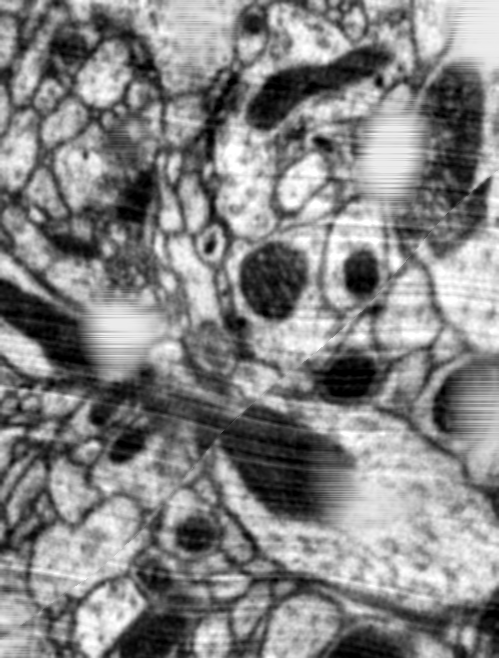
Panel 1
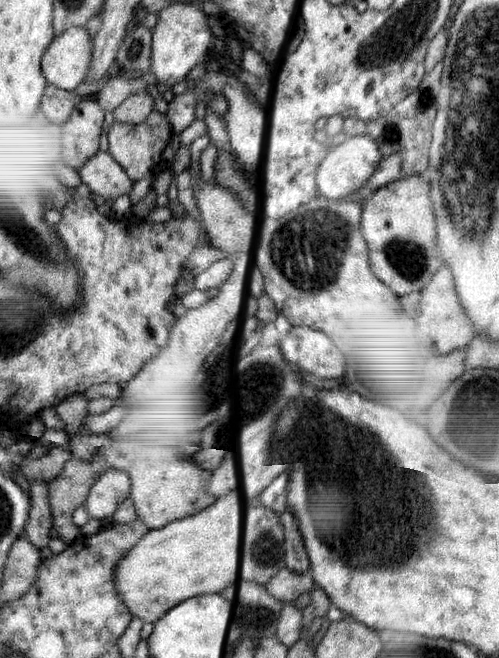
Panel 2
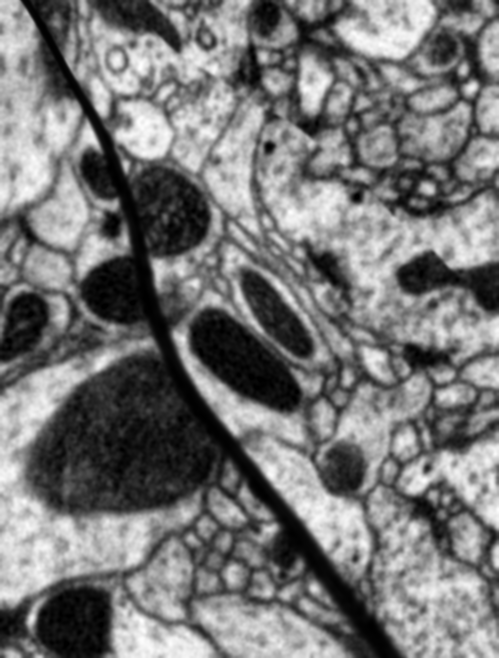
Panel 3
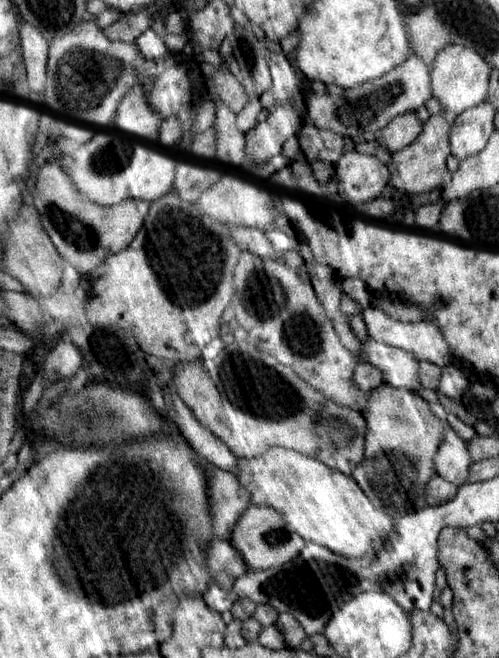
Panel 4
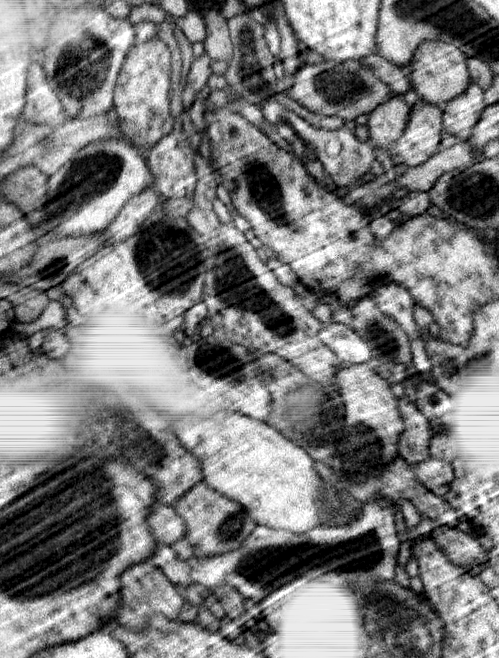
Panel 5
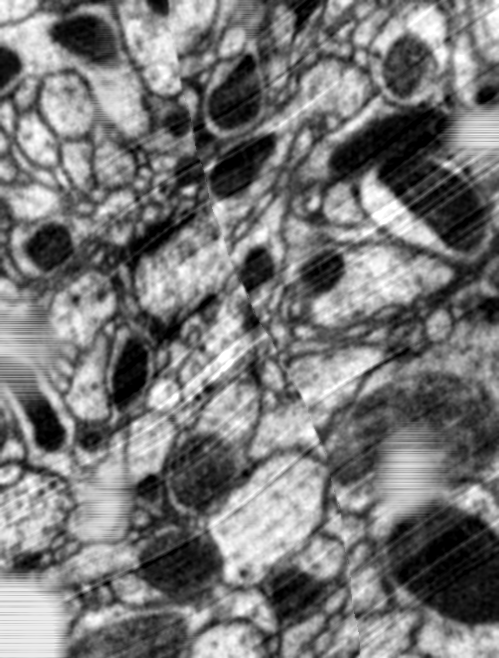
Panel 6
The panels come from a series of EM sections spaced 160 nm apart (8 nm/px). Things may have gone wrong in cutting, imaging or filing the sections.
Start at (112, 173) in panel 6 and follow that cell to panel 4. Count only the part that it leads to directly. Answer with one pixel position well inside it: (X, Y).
(400, 132)

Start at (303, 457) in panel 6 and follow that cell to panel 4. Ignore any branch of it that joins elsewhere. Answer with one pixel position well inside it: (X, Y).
(322, 506)

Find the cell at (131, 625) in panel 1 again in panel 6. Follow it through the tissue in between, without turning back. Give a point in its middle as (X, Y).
(229, 655)

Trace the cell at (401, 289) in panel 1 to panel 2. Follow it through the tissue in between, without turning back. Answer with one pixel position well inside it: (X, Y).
(444, 326)

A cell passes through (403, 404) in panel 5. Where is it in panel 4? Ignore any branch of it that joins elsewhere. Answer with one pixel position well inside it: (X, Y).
(452, 461)

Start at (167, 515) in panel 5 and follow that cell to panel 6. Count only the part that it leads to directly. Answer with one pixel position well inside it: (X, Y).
(352, 530)

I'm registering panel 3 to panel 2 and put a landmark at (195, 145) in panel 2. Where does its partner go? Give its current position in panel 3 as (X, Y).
(358, 136)

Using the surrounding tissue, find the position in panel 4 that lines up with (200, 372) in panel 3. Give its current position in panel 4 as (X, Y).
(237, 417)

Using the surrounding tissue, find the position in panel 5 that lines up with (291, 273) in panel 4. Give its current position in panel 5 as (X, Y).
(274, 278)

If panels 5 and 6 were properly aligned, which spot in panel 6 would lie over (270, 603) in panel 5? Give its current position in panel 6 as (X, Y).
(241, 657)

